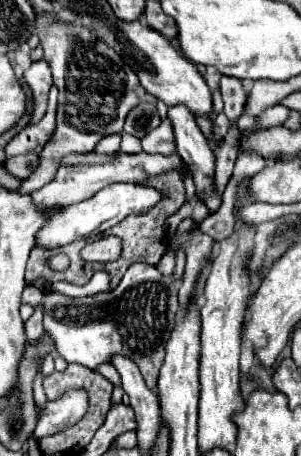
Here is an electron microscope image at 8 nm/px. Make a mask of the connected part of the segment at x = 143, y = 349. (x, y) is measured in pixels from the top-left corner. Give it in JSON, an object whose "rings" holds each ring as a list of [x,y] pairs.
{"rings":[[[135,263],[131,265],[119,287],[111,293],[97,293],[83,299],[65,297],[61,293],[43,293],[37,287],[25,287],[23,303],[43,309],[45,333],[55,341],[57,353],[67,363],[79,363],[95,369],[107,363],[111,355],[121,353],[137,363],[147,387],[155,389],[159,369],[165,357],[165,341],[175,327],[179,285],[173,275],[163,275],[155,267]]]}

